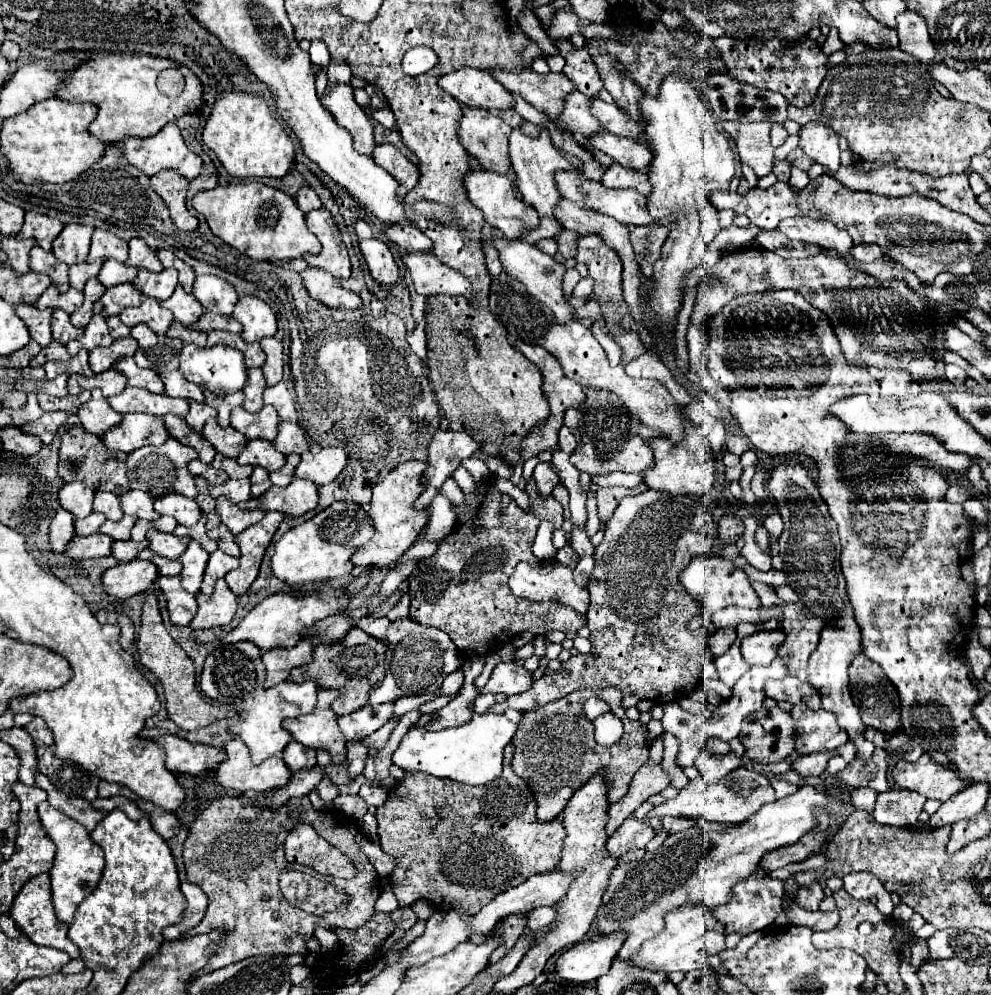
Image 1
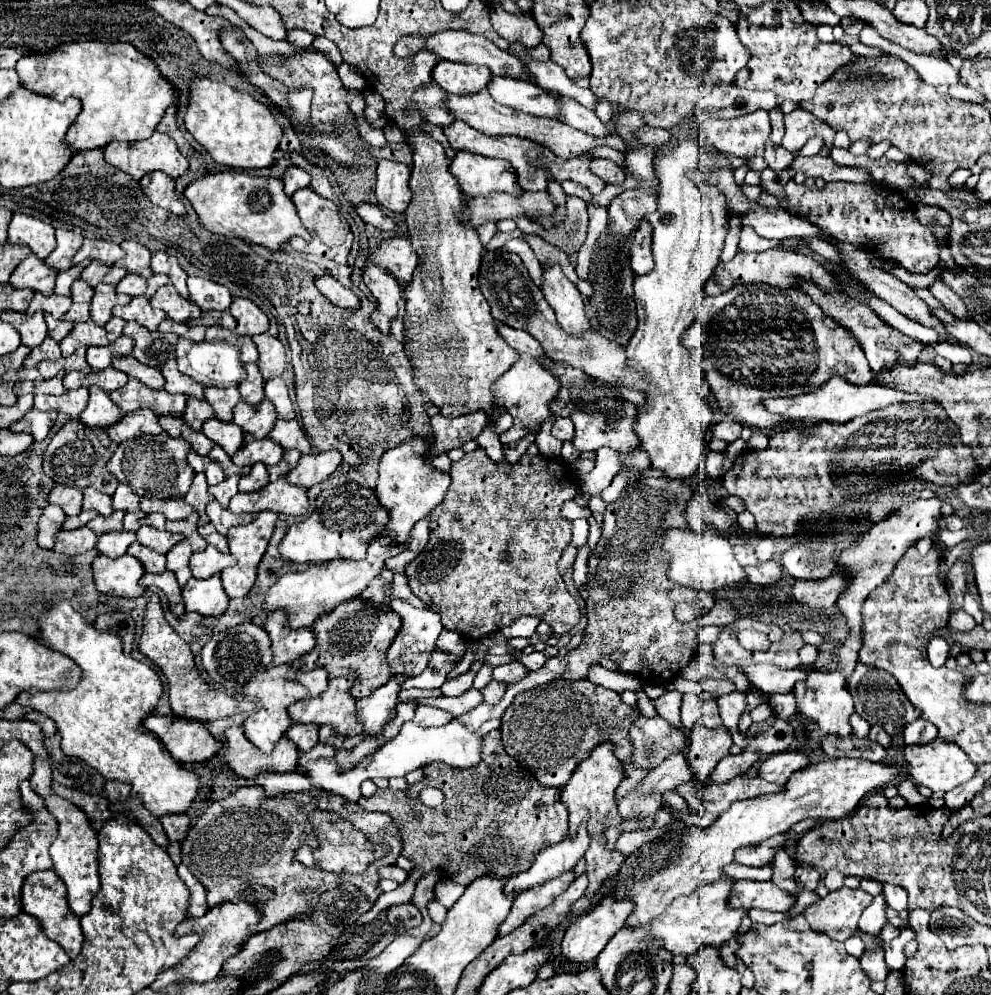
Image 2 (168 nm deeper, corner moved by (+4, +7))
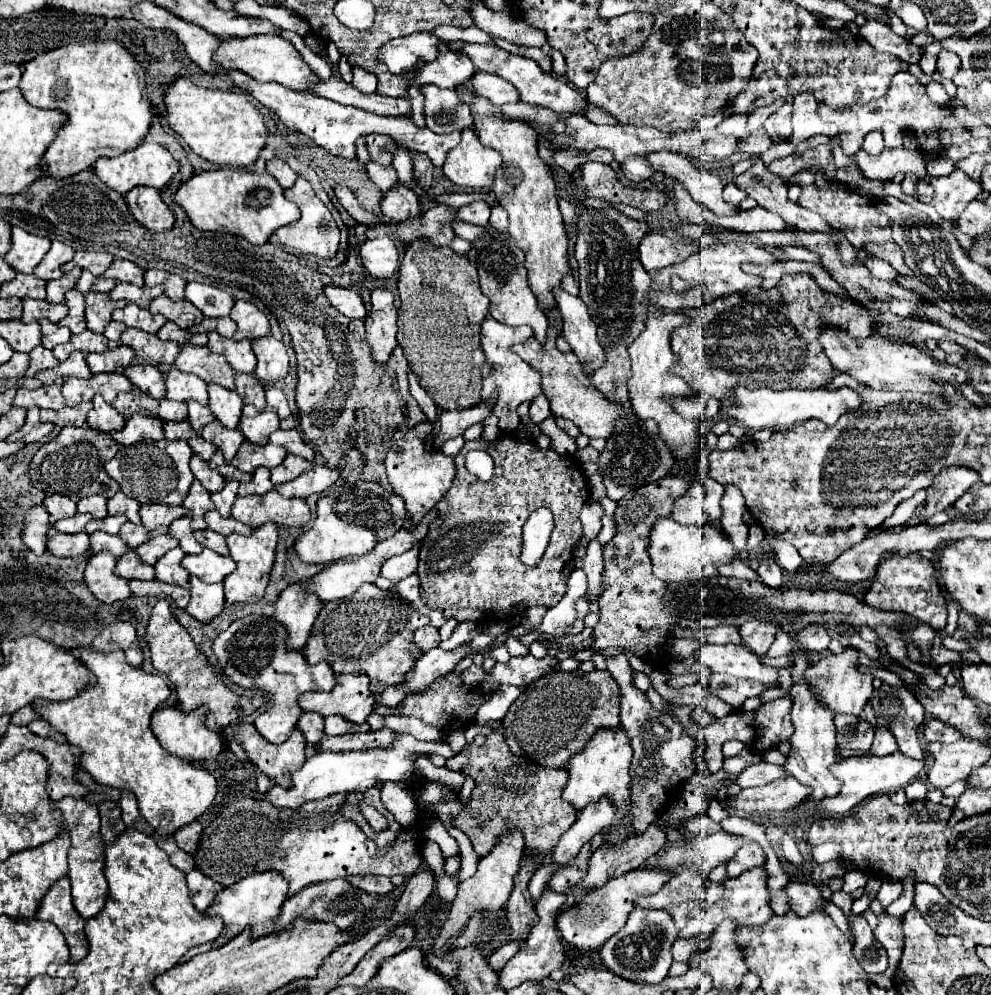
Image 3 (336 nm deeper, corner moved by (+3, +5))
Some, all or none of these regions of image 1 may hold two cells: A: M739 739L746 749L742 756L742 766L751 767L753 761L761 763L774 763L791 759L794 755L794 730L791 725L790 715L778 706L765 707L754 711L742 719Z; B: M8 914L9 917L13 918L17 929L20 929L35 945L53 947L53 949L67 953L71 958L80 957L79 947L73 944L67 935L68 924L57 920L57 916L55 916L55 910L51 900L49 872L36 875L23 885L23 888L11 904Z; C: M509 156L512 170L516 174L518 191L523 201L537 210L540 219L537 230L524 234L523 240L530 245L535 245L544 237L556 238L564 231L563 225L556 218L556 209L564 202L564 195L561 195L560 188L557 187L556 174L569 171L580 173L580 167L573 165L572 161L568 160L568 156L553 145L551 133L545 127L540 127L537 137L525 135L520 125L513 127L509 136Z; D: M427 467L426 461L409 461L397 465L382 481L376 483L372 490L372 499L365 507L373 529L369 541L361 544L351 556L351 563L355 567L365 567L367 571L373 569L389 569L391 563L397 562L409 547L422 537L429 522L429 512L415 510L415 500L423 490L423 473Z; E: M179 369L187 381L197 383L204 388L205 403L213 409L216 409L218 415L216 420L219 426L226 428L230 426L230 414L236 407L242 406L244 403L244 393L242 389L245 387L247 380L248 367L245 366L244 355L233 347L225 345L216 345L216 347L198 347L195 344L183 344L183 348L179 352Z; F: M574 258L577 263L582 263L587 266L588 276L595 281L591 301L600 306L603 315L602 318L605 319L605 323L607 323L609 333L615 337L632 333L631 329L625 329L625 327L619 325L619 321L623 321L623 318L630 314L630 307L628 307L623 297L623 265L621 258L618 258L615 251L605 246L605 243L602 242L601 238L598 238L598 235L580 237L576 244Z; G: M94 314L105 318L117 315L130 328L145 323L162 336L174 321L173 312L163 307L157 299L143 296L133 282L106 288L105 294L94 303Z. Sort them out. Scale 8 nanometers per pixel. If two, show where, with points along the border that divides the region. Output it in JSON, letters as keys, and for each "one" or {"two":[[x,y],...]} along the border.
{"A":"one","B":"one","C":"one","D":"one","E":{"two":[[204,388],[208,388],[216,394],[227,394],[241,390]]},"F":"one","G":{"two":[[144,296],[139,304],[127,306],[117,315]]}}

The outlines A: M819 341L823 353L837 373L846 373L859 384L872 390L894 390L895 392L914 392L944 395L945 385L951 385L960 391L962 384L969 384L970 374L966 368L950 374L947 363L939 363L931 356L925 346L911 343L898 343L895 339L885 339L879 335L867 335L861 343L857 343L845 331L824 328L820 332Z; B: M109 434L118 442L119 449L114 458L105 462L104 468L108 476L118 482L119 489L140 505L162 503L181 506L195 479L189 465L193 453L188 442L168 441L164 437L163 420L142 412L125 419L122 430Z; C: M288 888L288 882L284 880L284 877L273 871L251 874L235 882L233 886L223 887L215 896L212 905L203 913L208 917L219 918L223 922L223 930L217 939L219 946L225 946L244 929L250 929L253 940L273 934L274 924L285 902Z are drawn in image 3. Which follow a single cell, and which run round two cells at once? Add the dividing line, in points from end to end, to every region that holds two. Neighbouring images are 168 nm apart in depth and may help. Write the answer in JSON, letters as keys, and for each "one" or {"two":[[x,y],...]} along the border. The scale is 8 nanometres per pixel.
{"A":"one","B":{"two":[[165,437],[159,439],[145,437],[134,443],[119,445]]},"C":"one"}

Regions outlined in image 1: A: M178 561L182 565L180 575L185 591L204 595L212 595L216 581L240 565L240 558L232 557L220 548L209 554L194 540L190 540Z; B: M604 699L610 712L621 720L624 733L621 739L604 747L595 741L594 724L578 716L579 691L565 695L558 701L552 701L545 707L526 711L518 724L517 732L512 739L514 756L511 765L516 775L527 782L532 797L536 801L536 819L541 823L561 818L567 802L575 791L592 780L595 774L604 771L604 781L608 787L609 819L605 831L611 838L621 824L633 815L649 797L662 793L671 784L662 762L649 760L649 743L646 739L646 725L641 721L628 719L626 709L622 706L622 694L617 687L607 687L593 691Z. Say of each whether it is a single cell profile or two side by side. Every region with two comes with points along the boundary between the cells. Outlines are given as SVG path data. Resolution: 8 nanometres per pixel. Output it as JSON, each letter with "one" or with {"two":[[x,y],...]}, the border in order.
{"A":{"two":[[210,554],[200,582],[200,591]]},"B":{"two":[[647,759],[632,776],[627,790],[622,797],[610,804]]}}

